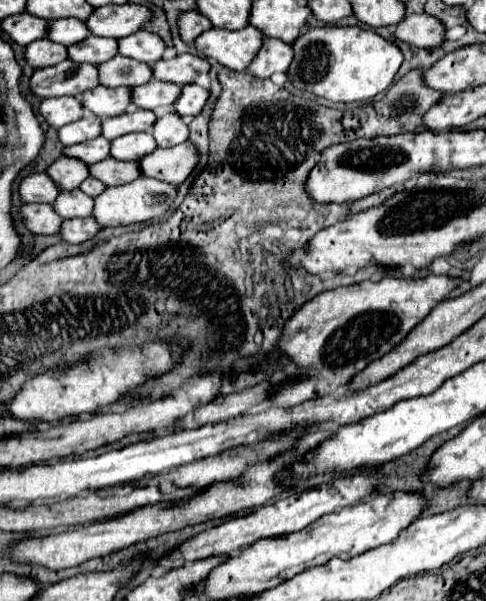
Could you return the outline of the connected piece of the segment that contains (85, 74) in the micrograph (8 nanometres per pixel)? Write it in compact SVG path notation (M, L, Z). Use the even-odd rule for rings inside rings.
M63 60L57 66L35 70L29 80L29 92L39 98L81 96L81 92L99 86L97 66Z

